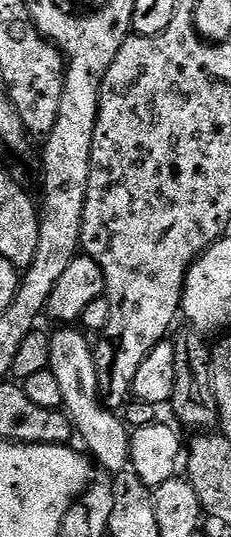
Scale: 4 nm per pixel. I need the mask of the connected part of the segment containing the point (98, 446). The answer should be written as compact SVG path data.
M66 325L58 330L62 331L53 332L50 335L52 357L48 369L54 374L56 382L60 385L65 414L70 416L70 422L77 438L79 435L86 442L85 450L97 466L99 463L104 470L114 471L113 473L125 472L130 465L130 431L119 416L119 420L114 416L117 414L113 410L102 406L98 393L93 346L90 341L86 341L87 336L73 326Z

